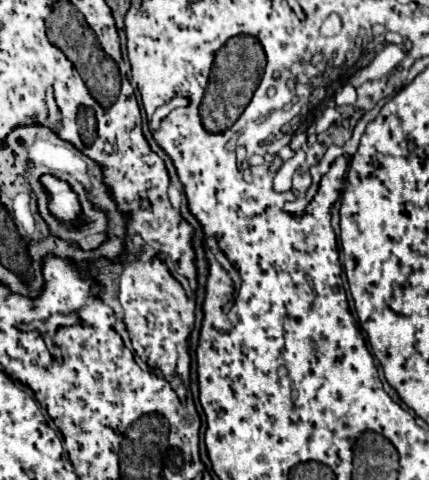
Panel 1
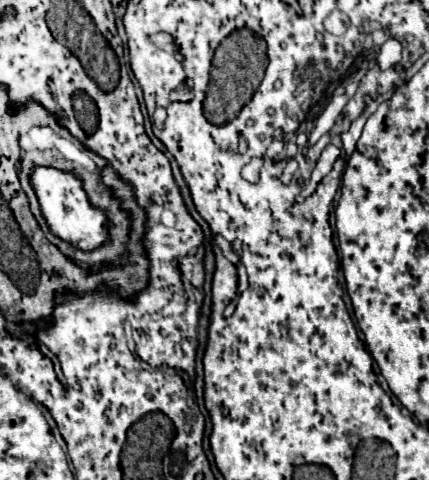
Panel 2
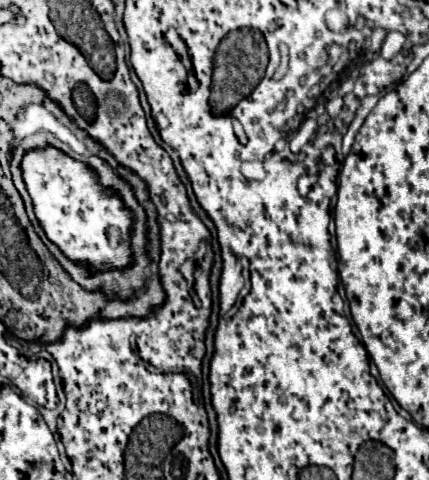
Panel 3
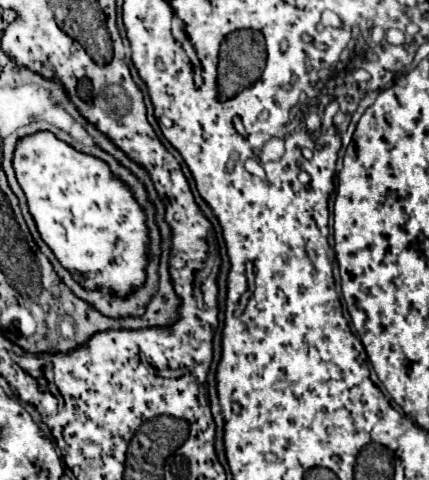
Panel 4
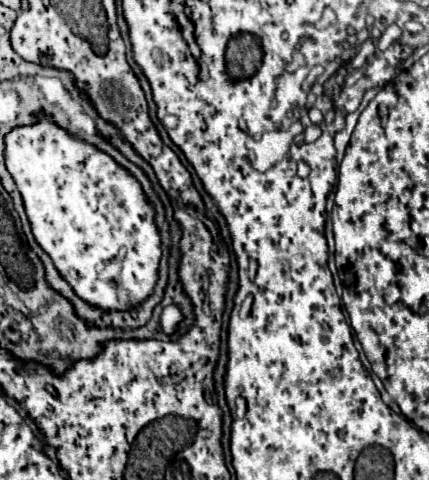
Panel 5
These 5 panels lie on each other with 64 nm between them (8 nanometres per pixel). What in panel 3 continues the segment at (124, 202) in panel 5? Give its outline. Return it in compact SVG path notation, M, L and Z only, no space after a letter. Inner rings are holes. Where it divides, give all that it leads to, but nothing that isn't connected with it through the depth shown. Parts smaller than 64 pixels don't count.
M46 148L24 156L22 176L46 236L58 244L68 258L100 270L128 264L130 212L122 208L120 200L112 192L100 188L92 170L54 148Z

